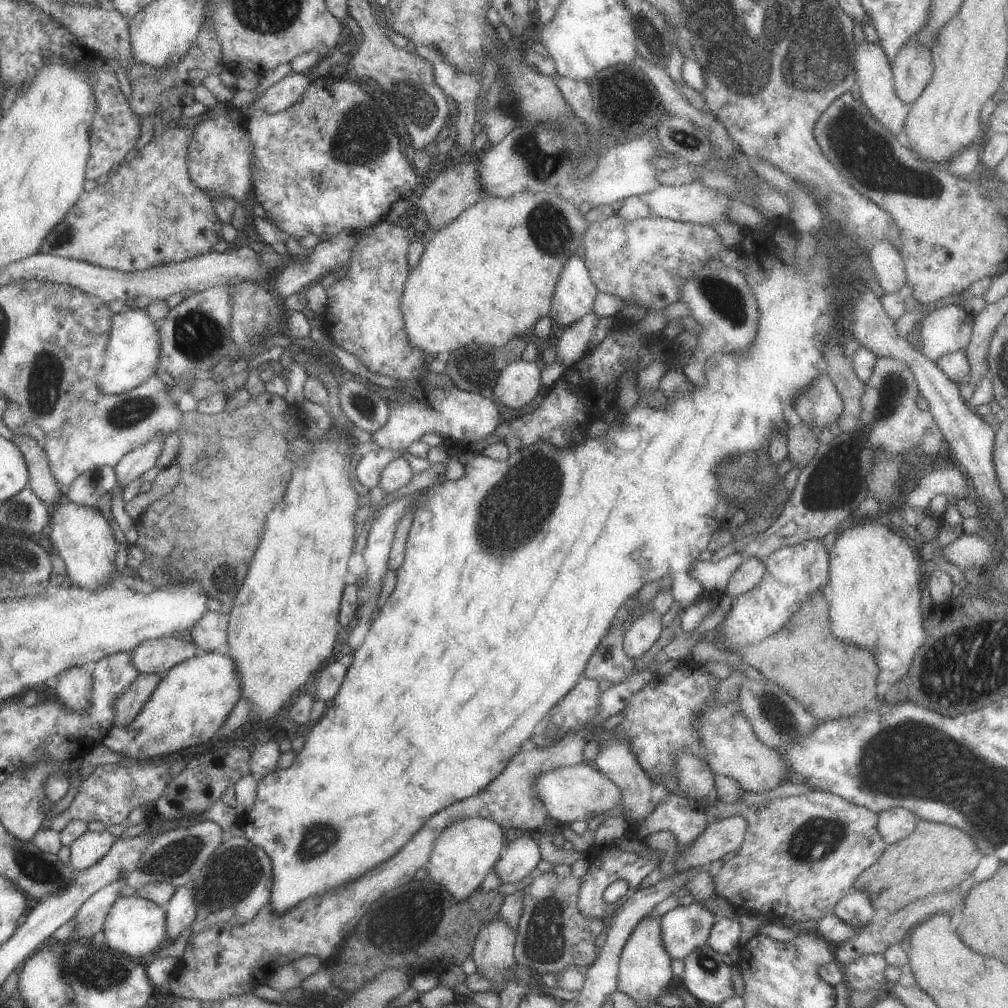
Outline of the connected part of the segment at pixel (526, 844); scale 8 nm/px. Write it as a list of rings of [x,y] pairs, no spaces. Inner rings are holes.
[[[524,832],[523,836],[519,836],[519,838],[506,843],[500,858],[490,870],[499,877],[501,884],[516,883],[524,879],[525,876],[528,876],[540,860],[542,859],[540,858],[536,836]]]

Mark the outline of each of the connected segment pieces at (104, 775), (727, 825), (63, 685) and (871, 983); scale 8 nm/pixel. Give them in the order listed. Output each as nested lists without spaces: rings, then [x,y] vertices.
[[[126,758],[119,760],[114,764],[105,764],[97,766],[79,784],[77,793],[73,796],[71,804],[61,812],[61,814],[49,814],[51,803],[43,800],[41,804],[41,814],[43,814],[42,825],[40,829],[53,828],[59,833],[63,827],[71,820],[82,820],[90,823],[91,821],[99,821],[105,826],[117,825],[133,813],[133,808],[141,808],[147,804],[153,805],[153,802],[161,796],[163,788],[169,782],[169,764],[159,763],[153,764],[155,760],[131,760]]]
[[[743,815],[729,816],[729,818],[707,823],[701,835],[691,844],[690,848],[687,848],[687,851],[675,853],[675,871],[681,872],[683,868],[708,866],[712,861],[723,859],[731,855],[741,847],[746,829],[747,822]]]
[[[71,666],[45,683],[55,692],[57,700],[73,712],[83,712],[89,706],[87,698],[91,694],[91,674],[90,667],[86,667]]]
[[[881,953],[860,955],[841,967],[846,986],[856,990],[877,989],[886,993],[888,986],[884,978],[887,964]]]

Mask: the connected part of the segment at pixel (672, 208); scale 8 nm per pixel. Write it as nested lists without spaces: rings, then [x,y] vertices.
[[[694,183],[671,187],[670,185],[657,185],[649,192],[643,194],[647,198],[647,210],[653,210],[655,217],[665,216],[665,219],[673,218],[673,221],[686,221],[699,225],[709,225],[711,222],[728,222],[723,216],[728,200],[714,189],[704,188],[701,184]]]

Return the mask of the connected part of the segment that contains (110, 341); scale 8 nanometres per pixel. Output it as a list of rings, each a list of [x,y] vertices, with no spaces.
[[[143,308],[128,309],[111,316],[103,366],[95,376],[95,388],[103,392],[103,395],[123,393],[161,374],[156,320]]]

